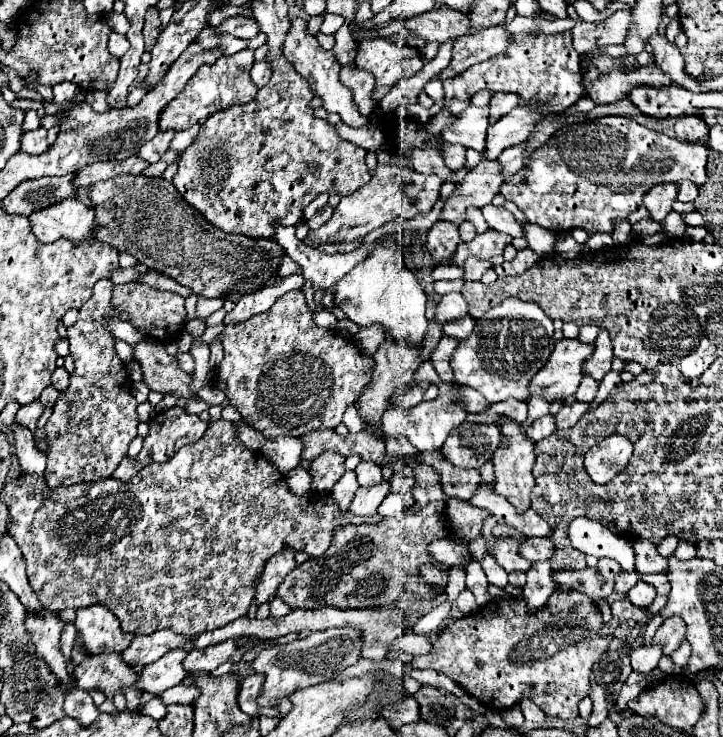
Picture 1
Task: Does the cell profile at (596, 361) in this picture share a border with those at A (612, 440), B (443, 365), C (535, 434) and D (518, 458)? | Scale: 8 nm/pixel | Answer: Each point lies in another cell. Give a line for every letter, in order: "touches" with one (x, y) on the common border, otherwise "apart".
A: apart
B: apart
C: apart
D: apart

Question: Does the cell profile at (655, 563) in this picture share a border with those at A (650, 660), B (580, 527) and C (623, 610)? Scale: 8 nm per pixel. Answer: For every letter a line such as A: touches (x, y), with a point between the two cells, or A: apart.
A: apart
B: touches (633, 553)
C: apart

